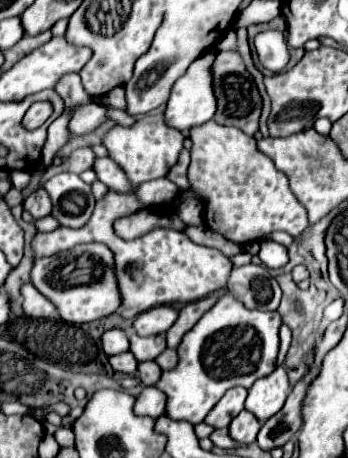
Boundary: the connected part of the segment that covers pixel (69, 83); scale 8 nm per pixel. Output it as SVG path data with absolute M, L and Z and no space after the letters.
M67 74L67 76L63 76L59 80L59 84L55 86L55 90L65 100L65 104L67 104L65 110L73 110L79 104L93 104L93 96L87 94L87 90L83 88L79 74Z

